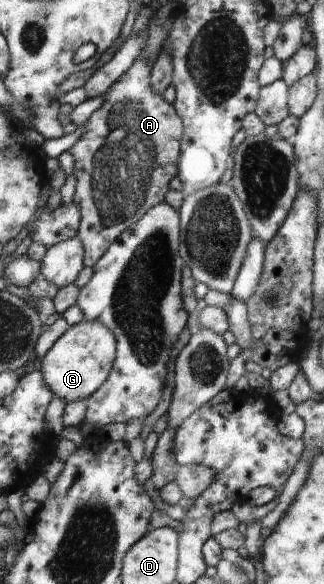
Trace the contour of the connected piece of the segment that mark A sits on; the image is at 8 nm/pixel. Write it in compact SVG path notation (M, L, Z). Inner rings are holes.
M137 58L135 64L109 88L103 98L103 106L83 126L83 136L69 148L75 160L77 188L73 199L81 214L77 238L83 246L84 267L93 267L98 263L127 228L138 223L147 210L155 208L155 204L164 202L169 180L177 177L183 122L174 104L167 104L162 94L151 88L151 72L151 68Z

